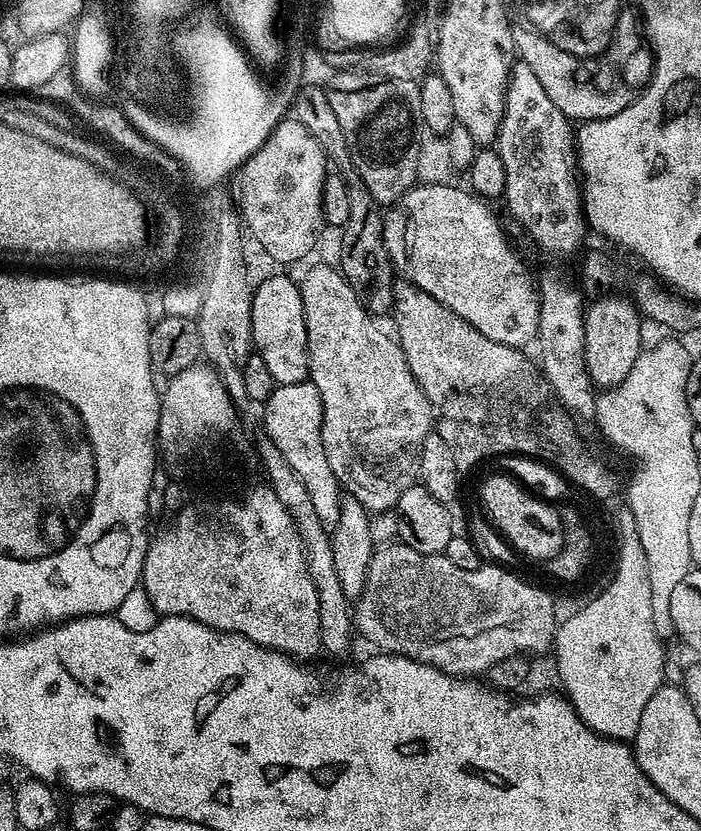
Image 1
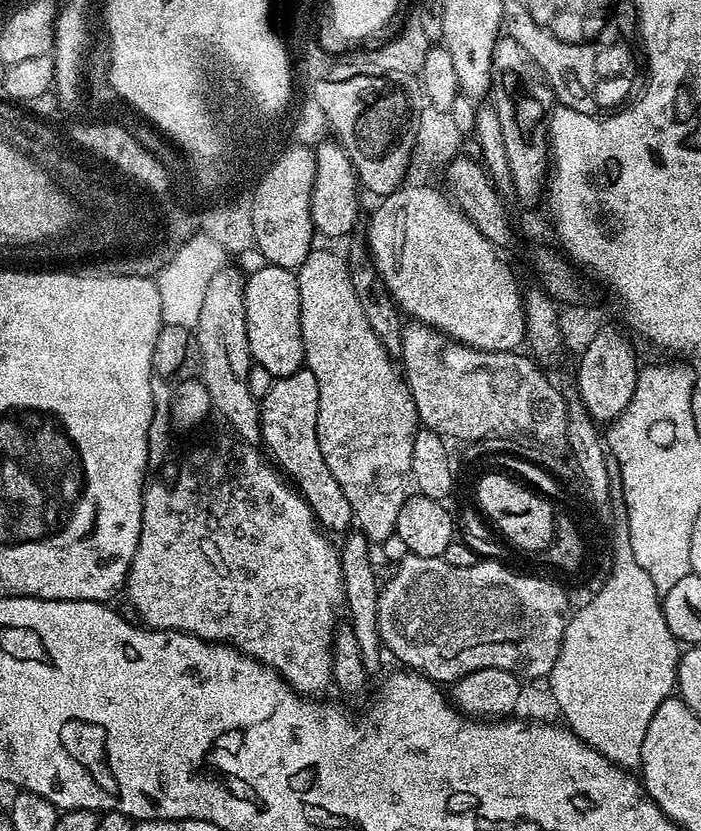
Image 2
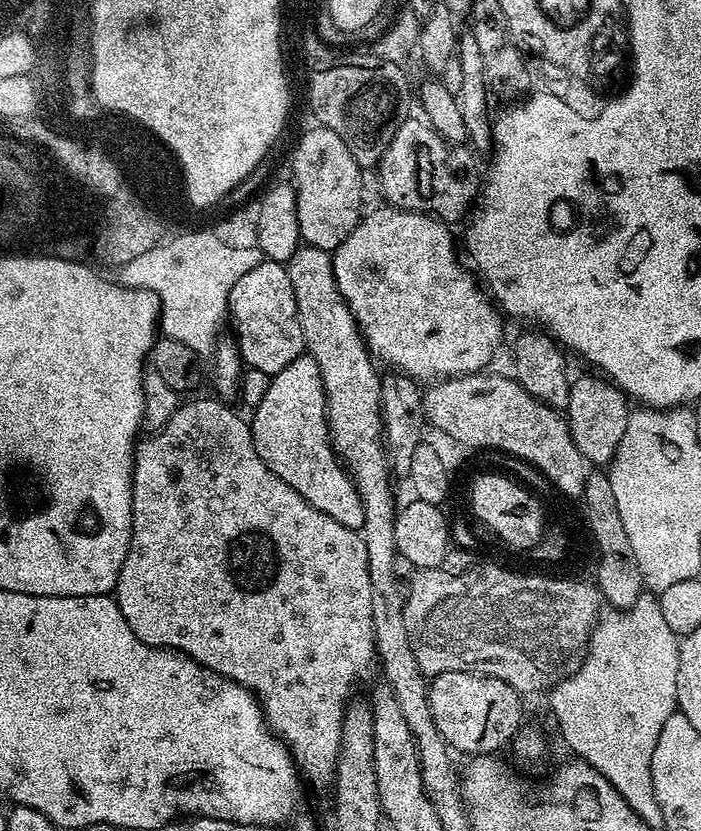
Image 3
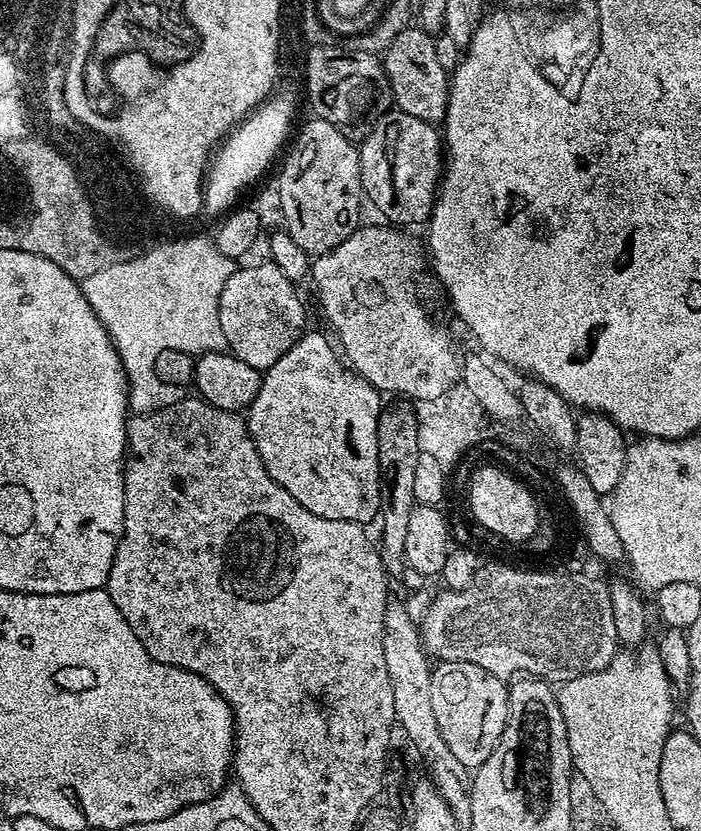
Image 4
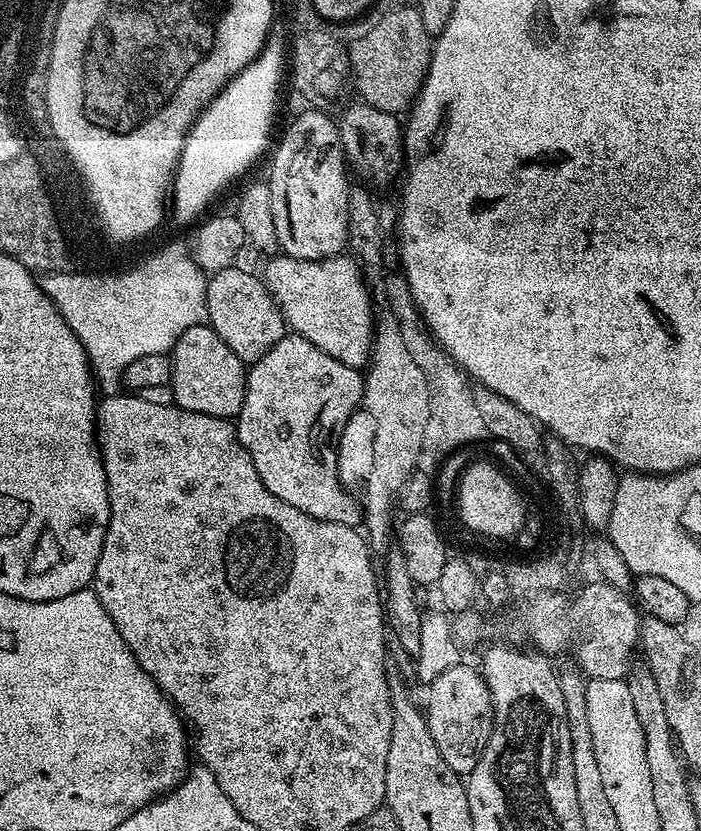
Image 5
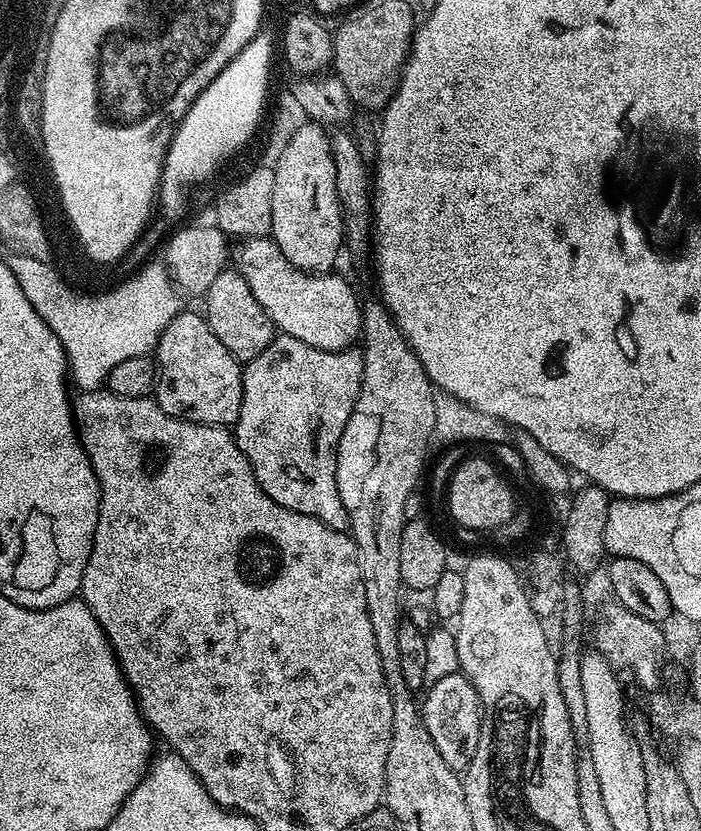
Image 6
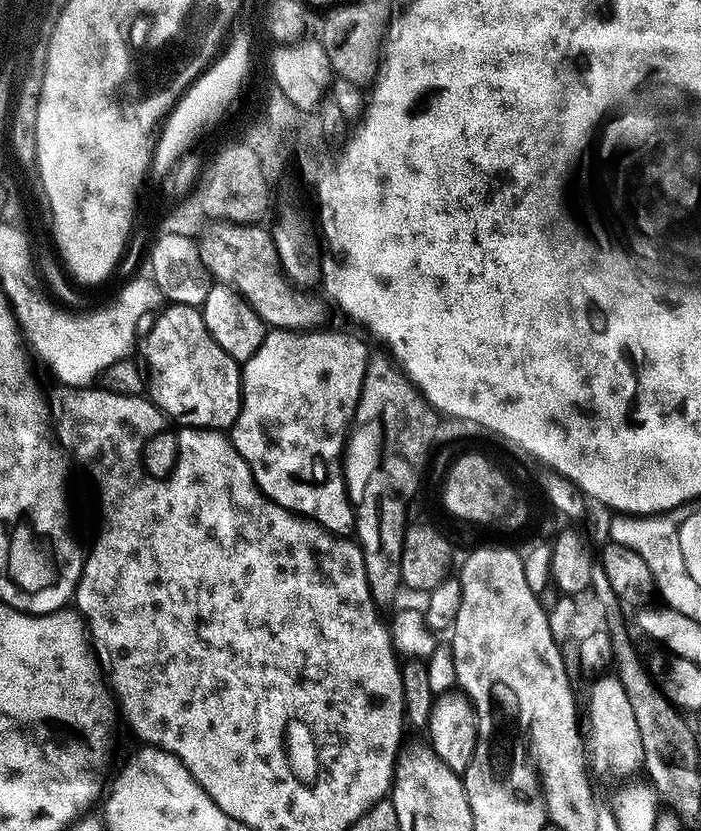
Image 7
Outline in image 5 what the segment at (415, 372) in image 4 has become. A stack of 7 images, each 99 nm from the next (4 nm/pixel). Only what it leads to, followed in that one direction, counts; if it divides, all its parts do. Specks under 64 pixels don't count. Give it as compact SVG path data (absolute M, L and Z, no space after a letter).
M277 254L267 261L262 279L276 300L285 325L346 366L363 369L370 359L374 335L374 307L360 265L351 255L329 260L299 260Z

